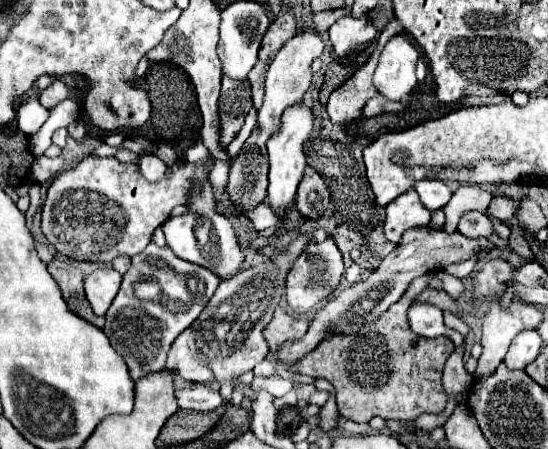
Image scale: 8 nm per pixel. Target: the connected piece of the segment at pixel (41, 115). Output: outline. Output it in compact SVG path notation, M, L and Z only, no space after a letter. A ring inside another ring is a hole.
M28 100L18 108L18 128L24 134L36 134L48 120L48 110L38 100Z

